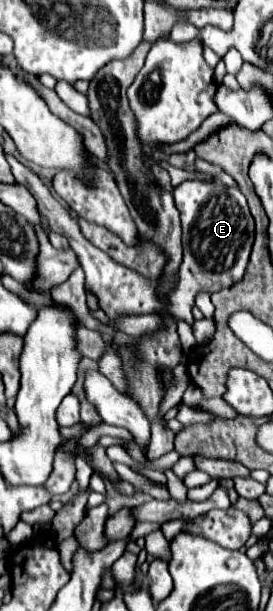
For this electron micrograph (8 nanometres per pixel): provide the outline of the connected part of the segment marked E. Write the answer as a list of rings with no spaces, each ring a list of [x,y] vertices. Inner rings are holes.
[[[183,181],[175,191],[175,205],[183,223],[183,263],[179,269],[179,285],[173,291],[173,315],[189,325],[195,323],[191,307],[197,291],[221,291],[241,281],[249,263],[255,237],[255,221],[249,213],[247,199],[239,187],[223,187],[221,183]]]

